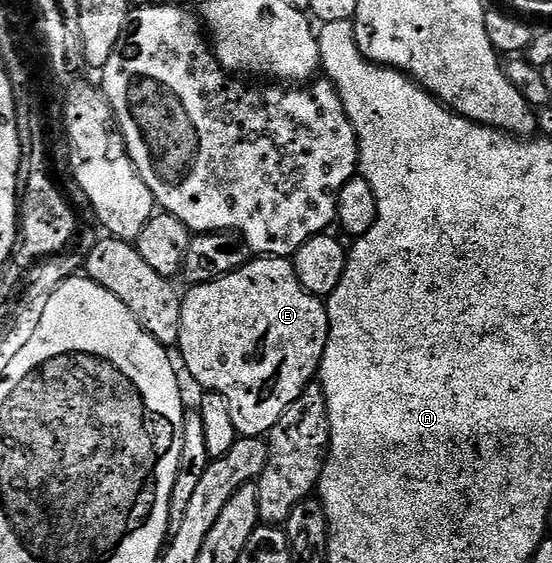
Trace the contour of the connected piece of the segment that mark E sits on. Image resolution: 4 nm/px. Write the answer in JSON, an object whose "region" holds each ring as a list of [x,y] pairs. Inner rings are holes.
{"region":[[[256,256],[248,261],[242,268],[230,272],[221,278],[215,278],[212,282],[203,282],[201,286],[193,286],[182,298],[182,332],[178,343],[178,351],[184,357],[184,366],[188,369],[188,374],[197,382],[204,386],[205,391],[221,394],[230,408],[230,417],[234,419],[234,428],[237,435],[246,438],[259,438],[266,436],[278,424],[282,412],[302,396],[302,392],[317,377],[320,361],[324,355],[324,349],[328,343],[328,308],[315,294],[306,292],[296,275],[296,269],[292,267],[288,258],[269,258],[267,256]]]}

